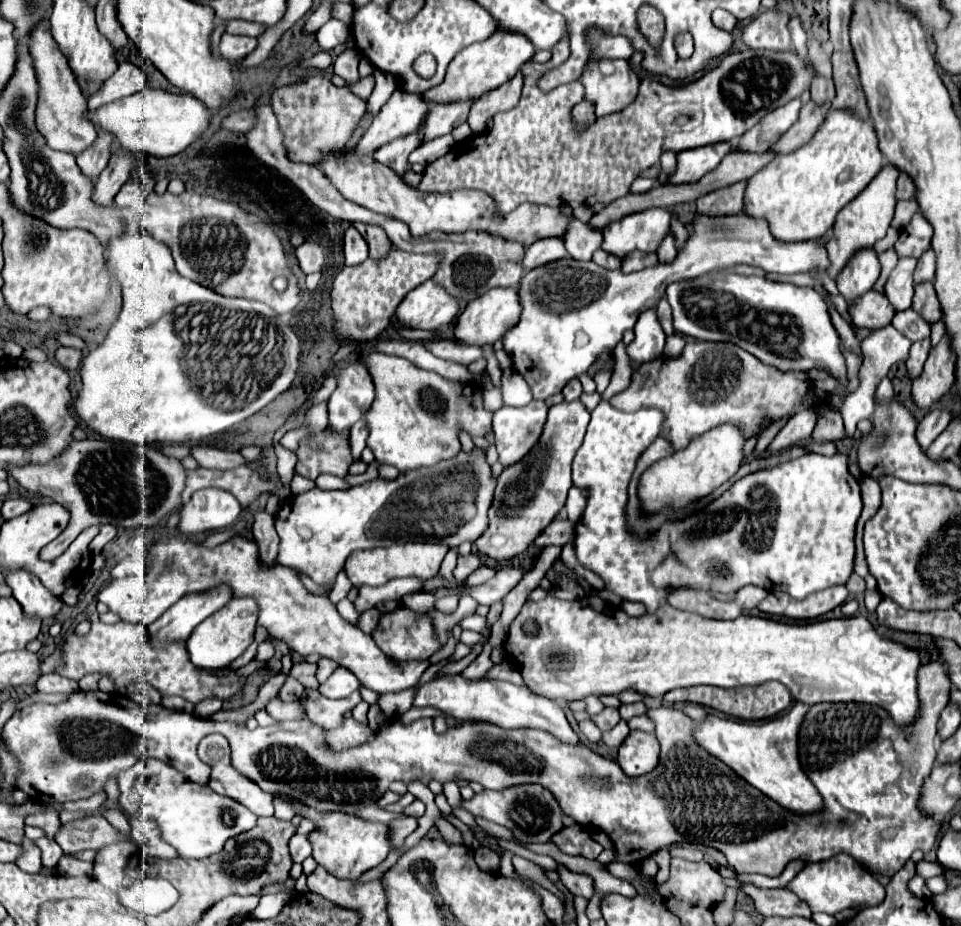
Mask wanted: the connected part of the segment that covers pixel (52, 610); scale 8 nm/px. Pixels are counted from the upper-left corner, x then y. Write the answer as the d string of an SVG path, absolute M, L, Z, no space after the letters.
M12 571L4 577L8 587L12 589L12 597L22 605L28 617L38 617L40 621L54 619L64 607L62 599L48 593L48 589L38 581L38 577L26 571Z

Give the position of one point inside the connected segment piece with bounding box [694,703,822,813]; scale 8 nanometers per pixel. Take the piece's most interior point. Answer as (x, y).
(766, 755)

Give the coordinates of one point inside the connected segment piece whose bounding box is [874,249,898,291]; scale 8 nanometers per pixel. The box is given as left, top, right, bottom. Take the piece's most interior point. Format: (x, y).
(887, 258)

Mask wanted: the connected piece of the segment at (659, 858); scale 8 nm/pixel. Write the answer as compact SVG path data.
M661 849L652 854L652 858L658 864L658 873L655 876L655 882L658 885L665 883L669 877L669 870L670 870L670 853L667 849Z

